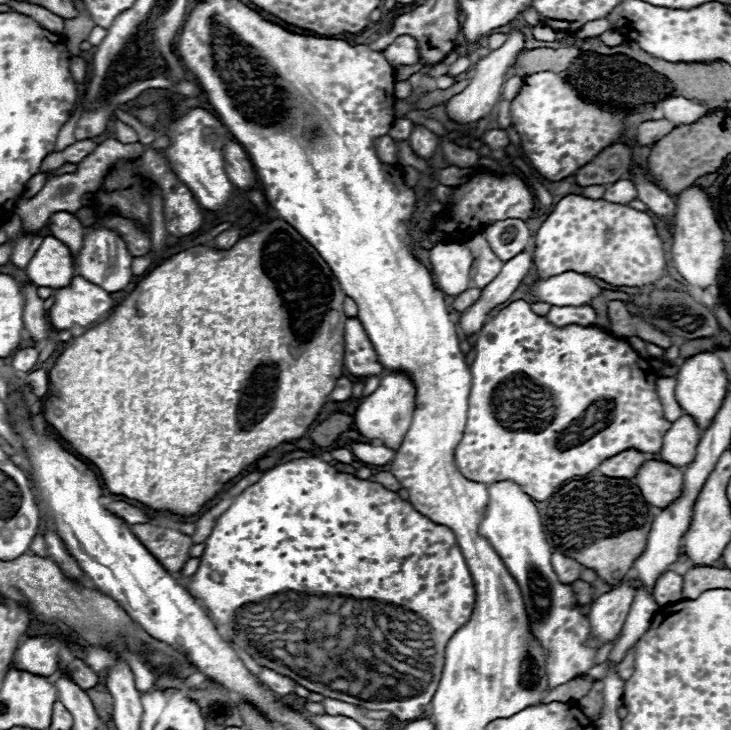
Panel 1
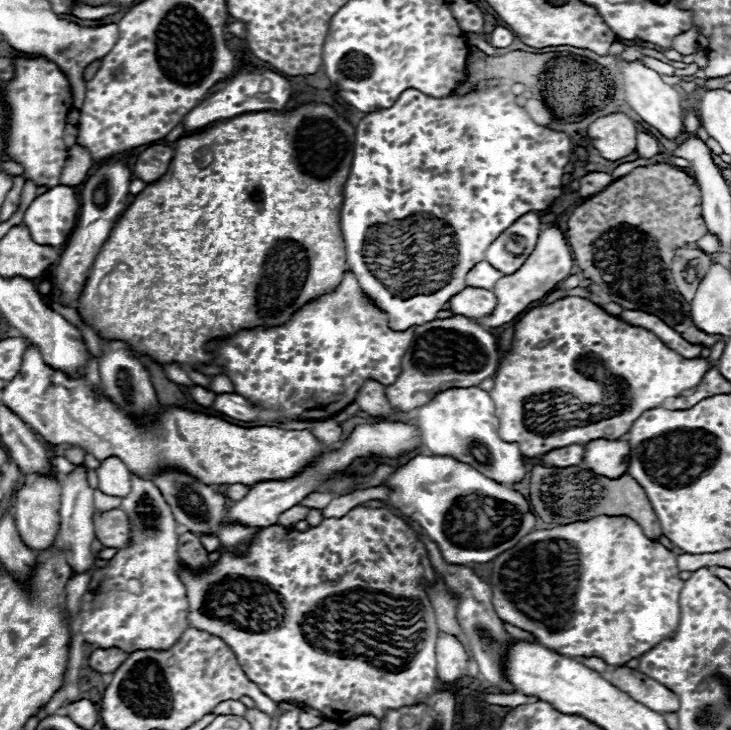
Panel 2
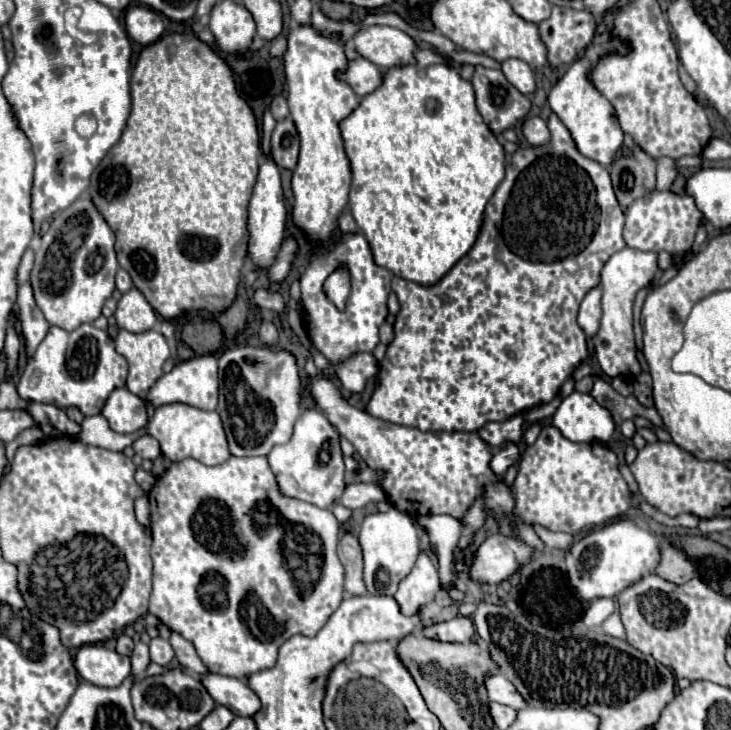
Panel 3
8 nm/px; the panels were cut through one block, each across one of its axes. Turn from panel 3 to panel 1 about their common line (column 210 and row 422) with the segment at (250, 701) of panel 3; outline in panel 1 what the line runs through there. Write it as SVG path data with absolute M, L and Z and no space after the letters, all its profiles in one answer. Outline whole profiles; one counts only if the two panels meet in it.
M688 414L672 422L672 428L664 436L660 458L672 466L684 468L696 456L696 446L700 442L700 428L696 420Z

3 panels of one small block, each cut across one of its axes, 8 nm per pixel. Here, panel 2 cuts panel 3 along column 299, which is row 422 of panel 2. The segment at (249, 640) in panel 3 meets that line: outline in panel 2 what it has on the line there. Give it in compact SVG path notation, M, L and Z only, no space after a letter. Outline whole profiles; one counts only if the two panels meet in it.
M566 296L528 310L514 324L512 348L502 356L494 374L494 388L488 394L500 420L500 436L508 442L518 442L524 456L540 458L552 448L568 444L622 438L646 410L662 406L664 400L698 386L708 370L708 360L682 358L646 328L626 324L586 298Z

